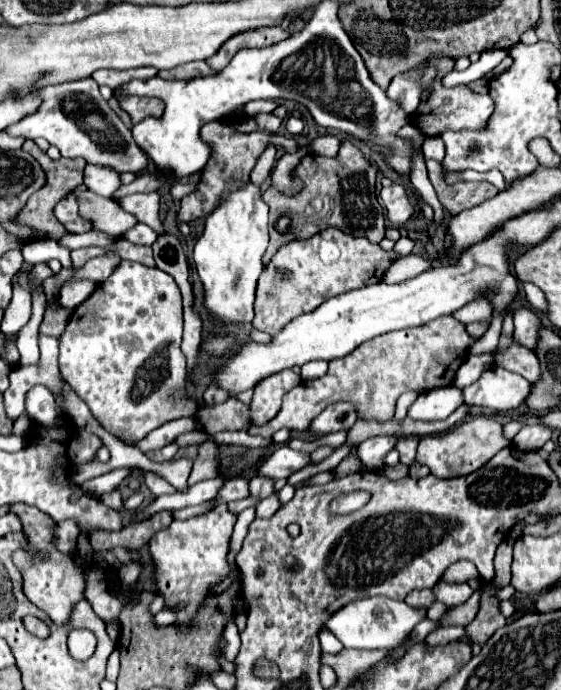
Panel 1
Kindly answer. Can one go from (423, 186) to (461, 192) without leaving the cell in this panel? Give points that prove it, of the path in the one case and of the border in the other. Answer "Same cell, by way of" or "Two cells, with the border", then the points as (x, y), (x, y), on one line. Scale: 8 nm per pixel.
Two cells, with the border (426, 161), (428, 177), (435, 191), (437, 192), (439, 201), (441, 201), (441, 205), (443, 205), (444, 210), (447, 213)

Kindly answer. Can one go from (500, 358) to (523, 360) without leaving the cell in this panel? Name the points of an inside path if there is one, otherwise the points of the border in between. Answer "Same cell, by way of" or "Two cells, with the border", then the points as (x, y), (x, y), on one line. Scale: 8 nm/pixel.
Same cell, by way of (519, 357)

